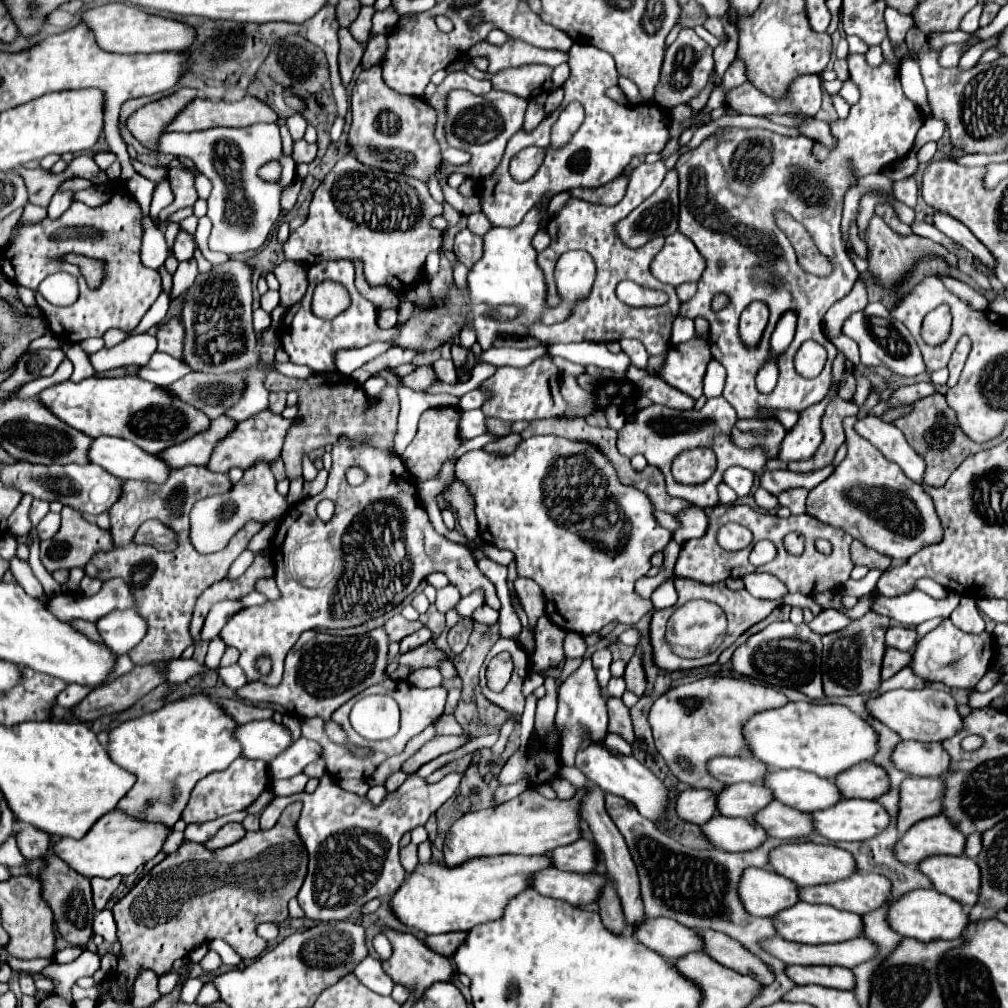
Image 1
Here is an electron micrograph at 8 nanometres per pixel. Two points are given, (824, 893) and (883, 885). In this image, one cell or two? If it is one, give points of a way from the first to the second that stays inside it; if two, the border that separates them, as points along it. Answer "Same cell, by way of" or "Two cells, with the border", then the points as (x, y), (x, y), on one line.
Same cell, by way of (854, 886)

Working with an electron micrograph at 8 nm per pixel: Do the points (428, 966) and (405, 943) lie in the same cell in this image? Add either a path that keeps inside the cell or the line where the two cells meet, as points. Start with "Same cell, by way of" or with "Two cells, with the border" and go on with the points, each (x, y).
Same cell, by way of (416, 957)

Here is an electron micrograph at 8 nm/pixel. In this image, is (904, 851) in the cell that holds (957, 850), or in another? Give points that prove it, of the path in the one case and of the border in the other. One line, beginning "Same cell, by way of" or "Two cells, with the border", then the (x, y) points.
Same cell, by way of (929, 844)

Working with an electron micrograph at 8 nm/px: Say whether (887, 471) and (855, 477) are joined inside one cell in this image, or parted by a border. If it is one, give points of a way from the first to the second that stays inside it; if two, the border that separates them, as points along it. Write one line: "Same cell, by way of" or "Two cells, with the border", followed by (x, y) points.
Same cell, by way of (881, 477)

